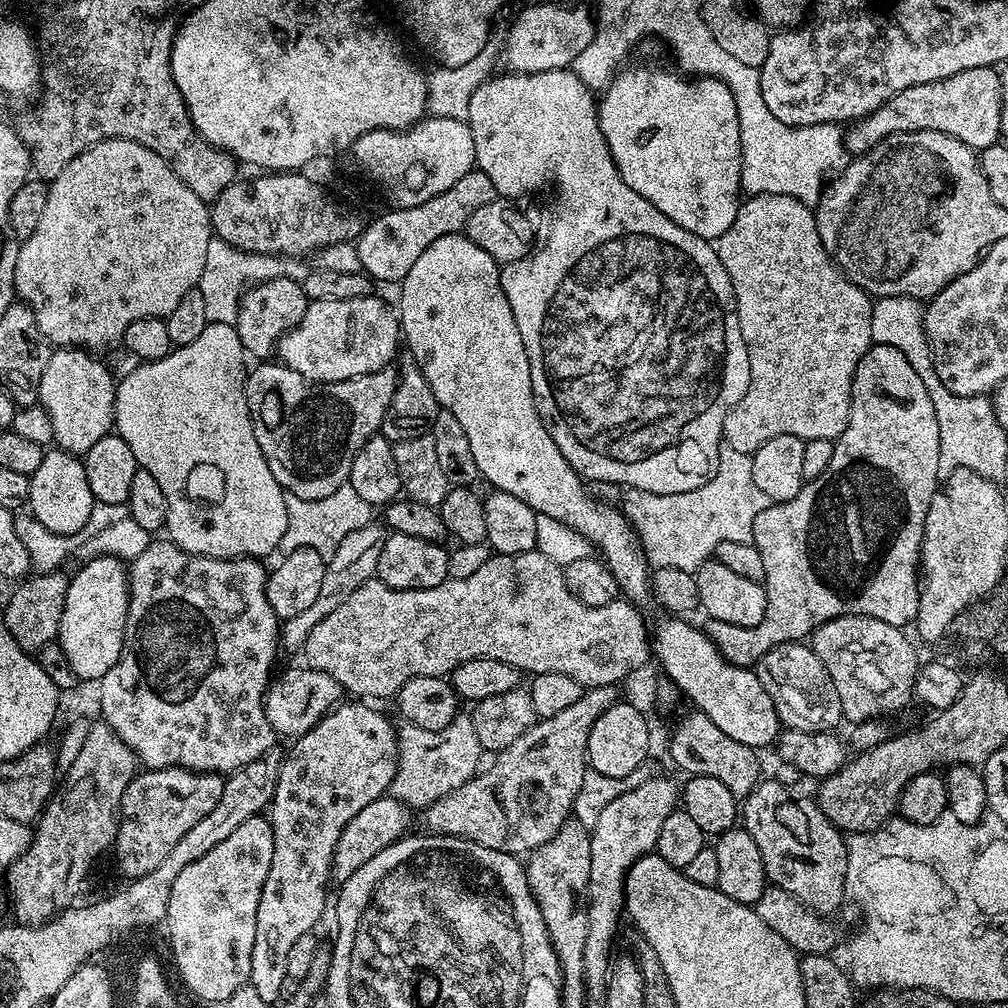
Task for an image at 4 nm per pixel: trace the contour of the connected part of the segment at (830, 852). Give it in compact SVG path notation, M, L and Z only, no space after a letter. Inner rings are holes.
M775 778L761 779L760 783L756 785L756 789L751 792L748 799L743 801L742 804L742 824L747 828L748 832L754 838L754 842L758 842L758 850L762 854L762 862L764 863L764 875L775 887L786 890L790 894L794 894L794 898L798 898L798 902L802 902L808 909L810 909L817 916L825 918L831 917L831 912L836 912L840 908L840 903L845 903L846 893L844 891L844 871L847 869L847 846L845 844L845 837L842 835L839 828L832 825L820 813L819 807L812 806L812 809L807 812L798 801L795 800L793 793L785 788Z

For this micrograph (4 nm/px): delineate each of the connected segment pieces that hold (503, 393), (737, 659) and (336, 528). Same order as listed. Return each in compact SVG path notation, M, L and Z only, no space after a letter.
M453 234L438 238L426 250L422 250L422 258L418 258L418 262L414 262L414 266L410 266L410 270L404 275L404 279L399 285L399 288L401 288L398 315L402 336L406 341L406 348L412 351L413 357L411 356L411 359L415 361L420 371L424 373L431 391L436 391L440 395L441 402L444 403L441 405L446 406L447 412L454 414L454 418L458 418L458 422L470 442L472 456L475 458L480 476L483 479L488 479L492 483L491 487L493 489L505 492L506 494L514 494L514 498L522 498L522 502L529 504L537 514L548 515L562 524L578 526L578 523L586 522L591 518L592 500L588 497L587 490L584 489L586 484L580 473L575 472L569 466L566 458L558 450L554 438L550 438L550 434L544 429L544 423L540 421L540 415L536 409L536 399L532 393L530 362L526 354L524 336L518 334L518 322L514 322L514 310L510 310L510 302L502 290L502 282L500 281L501 271L501 265L496 263L496 259L490 254L486 254L486 250L482 250L482 246L478 246L466 234Z
M873 343L872 347L868 349L868 353L862 358L862 362L858 362L858 370L852 379L852 413L848 419L846 430L834 441L834 454L830 458L830 466L826 466L826 470L822 470L822 474L818 474L818 478L807 481L801 492L794 498L769 503L768 507L763 508L758 514L758 518L754 518L752 523L751 543L756 545L758 554L762 554L762 570L764 571L762 583L768 599L766 614L762 618L762 622L758 622L758 626L753 628L709 623L710 626L706 628L706 632L712 643L715 644L716 651L721 652L725 660L733 664L735 668L751 669L760 663L767 652L782 644L800 642L811 637L817 628L821 628L823 624L839 616L865 616L866 618L878 618L882 622L897 626L911 625L918 614L922 599L921 585L919 583L916 585L916 568L918 572L922 564L926 516L938 492L936 480L938 481L939 476L939 426L938 419L935 418L931 396L927 394L921 378L918 378L910 362L898 349L895 349L894 346Z
M351 484L342 485L334 494L310 500L297 494L288 502L288 525L282 534L279 551L287 554L299 548L314 548L321 554L331 553L351 531L364 527L373 519L373 505L367 504Z

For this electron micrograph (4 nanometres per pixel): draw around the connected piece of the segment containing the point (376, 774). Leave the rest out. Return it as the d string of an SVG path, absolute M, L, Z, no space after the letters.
M352 702L349 708L345 706L337 707L335 710L323 716L315 726L311 728L306 734L295 737L292 749L289 750L288 756L283 757L280 765L280 777L276 780L276 789L272 795L272 802L270 805L270 823L272 826L272 833L274 834L274 858L270 862L270 872L266 878L266 882L262 886L262 894L258 902L258 918L256 919L256 929L254 930L254 950L252 951L252 961L250 962L250 970L252 971L250 977L251 986L258 992L260 998L267 1002L276 1002L281 999L280 987L286 984L286 977L288 971L286 970L286 954L290 952L290 946L302 936L309 935L319 925L320 916L324 913L326 901L324 901L324 880L328 880L332 871L333 856L335 854L335 846L339 840L339 836L343 832L343 828L347 823L364 806L370 805L376 799L385 795L392 787L392 779L396 773L396 754L398 751L398 732L392 724L380 712L375 712L372 708L367 708L367 703Z

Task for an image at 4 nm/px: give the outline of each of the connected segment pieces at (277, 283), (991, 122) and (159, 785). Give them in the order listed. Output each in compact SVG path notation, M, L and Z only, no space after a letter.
M276 276L257 288L249 287L240 297L240 309L236 315L236 329L242 338L242 346L249 357L268 358L273 355L281 336L290 328L296 327L297 322L308 309L309 299L299 279L291 280L288 276Z
M995 67L967 68L950 78L910 86L885 100L883 106L863 120L849 123L844 132L844 149L853 157L863 156L895 132L929 128L956 136L970 147L983 150L1001 139L1000 119L1004 103L1006 94L1000 89L1000 72Z
M157 768L135 775L122 794L117 842L120 856L140 877L150 874L170 849L197 822L206 818L222 798L225 777L215 772L191 772L189 768Z

